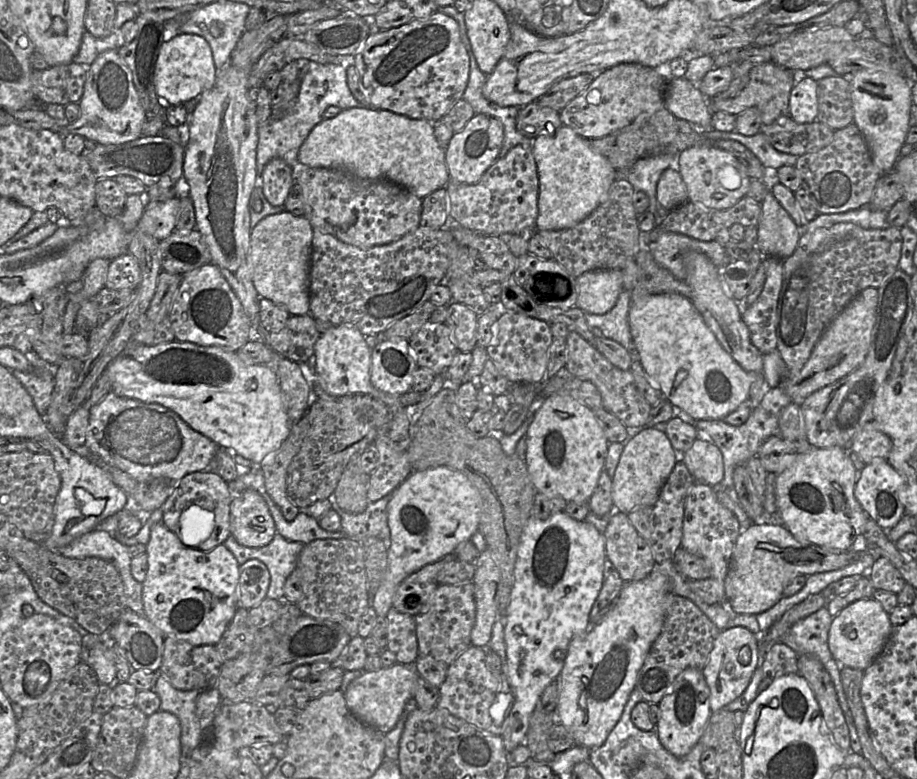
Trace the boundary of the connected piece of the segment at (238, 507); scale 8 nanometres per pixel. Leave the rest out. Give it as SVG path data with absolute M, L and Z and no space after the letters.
M254 489L234 495L230 504L230 535L241 545L260 548L276 534L274 520L263 497Z

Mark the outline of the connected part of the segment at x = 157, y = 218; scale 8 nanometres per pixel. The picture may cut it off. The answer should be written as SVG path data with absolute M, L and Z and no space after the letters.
M176 196L164 202L146 202L135 232L148 234L158 241L169 237L175 231L180 200L180 196Z

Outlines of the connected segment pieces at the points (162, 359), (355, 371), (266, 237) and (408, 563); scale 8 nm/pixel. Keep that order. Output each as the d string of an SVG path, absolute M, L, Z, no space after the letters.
M177 340L154 346L138 345L134 349L126 349L110 362L105 371L111 382L111 391L124 398L132 398L145 403L157 403L175 412L193 430L208 437L219 447L233 449L237 454L252 461L257 466L270 453L276 452L288 438L292 423L288 417L285 396L279 385L278 377L271 366L248 365L244 363L234 351L219 346L200 346L191 342Z
M346 325L333 326L321 334L315 344L314 365L318 384L332 396L371 395L384 402L393 413L405 410L408 406L414 406L423 399L423 393L414 391L392 395L376 389L371 383L371 359L372 348L369 345L369 339L357 328Z
M289 212L270 215L262 219L253 229L249 255L254 286L260 297L284 308L291 316L310 313L310 265L312 254L313 226L304 216Z
M447 467L413 471L392 493L392 499L388 503L390 542L387 549L387 570L371 601L377 616L386 618L393 607L393 596L406 577L453 554L459 544L470 540L479 530L481 513L480 492L462 472Z

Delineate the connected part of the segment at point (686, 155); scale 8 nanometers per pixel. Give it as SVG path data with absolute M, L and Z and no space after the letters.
M713 144L694 145L678 155L679 173L686 184L688 200L706 207L724 210L747 195L751 178L744 166L730 152Z

